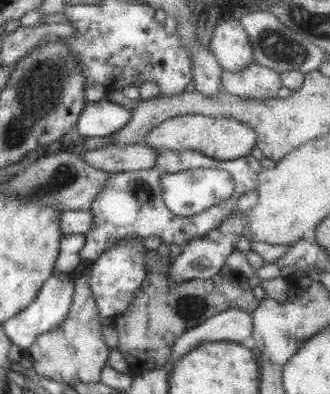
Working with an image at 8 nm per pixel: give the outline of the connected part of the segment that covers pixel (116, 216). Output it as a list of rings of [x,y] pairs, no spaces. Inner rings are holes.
[[[165,151],[158,154],[154,168],[111,174],[101,192],[93,198],[90,211],[93,213],[93,225],[85,236],[85,245],[79,252],[79,260],[93,261],[103,250],[111,248],[113,243],[121,239],[133,237],[145,239],[153,236],[169,245],[183,246],[192,239],[199,239],[211,230],[217,229],[221,220],[232,213],[241,194],[257,190],[257,176],[262,170],[260,163],[250,155],[217,163],[216,160],[202,156],[195,151]],[[215,167],[226,171],[234,181],[234,189],[229,198],[221,201],[197,214],[180,217],[175,216],[164,204],[159,179],[161,174],[175,173],[192,169],[212,169]]]

